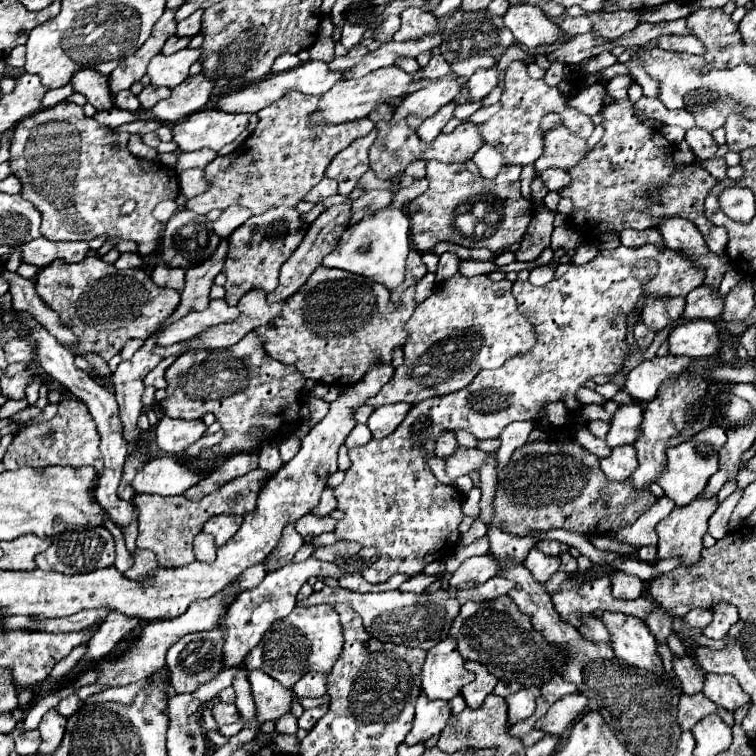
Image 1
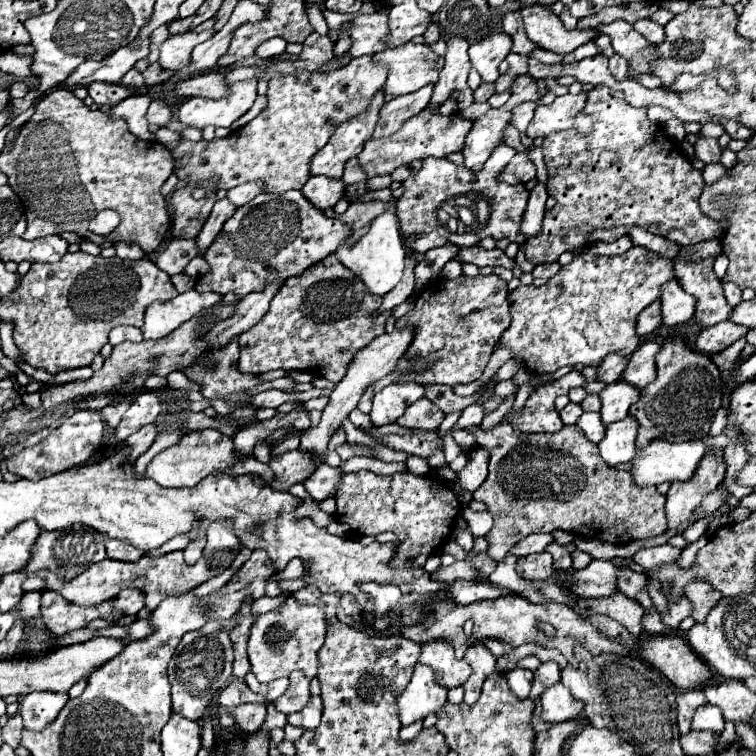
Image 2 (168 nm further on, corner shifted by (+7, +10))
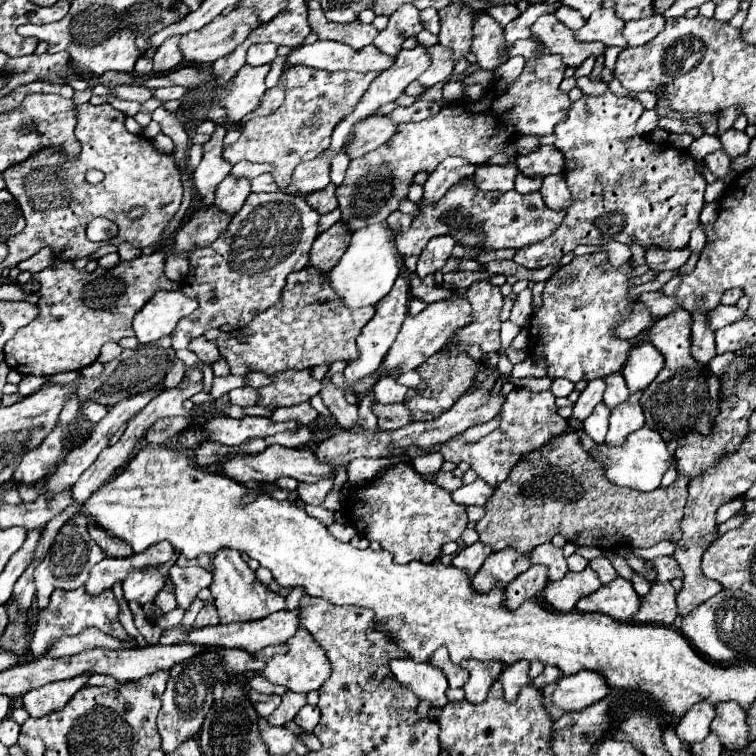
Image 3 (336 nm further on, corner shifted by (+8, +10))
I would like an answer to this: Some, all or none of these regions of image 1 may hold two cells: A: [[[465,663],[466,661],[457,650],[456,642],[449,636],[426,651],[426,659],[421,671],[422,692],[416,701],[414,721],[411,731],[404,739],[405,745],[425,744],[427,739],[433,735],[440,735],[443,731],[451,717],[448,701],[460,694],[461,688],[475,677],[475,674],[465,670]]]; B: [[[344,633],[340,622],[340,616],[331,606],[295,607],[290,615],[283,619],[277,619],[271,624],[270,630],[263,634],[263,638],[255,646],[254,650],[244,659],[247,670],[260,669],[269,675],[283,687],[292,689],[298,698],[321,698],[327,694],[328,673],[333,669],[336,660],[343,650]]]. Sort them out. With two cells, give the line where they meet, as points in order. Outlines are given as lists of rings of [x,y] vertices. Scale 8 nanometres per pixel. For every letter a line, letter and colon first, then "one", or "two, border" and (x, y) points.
A: two, border (422, 691), (429, 698), (442, 699), (447, 702)
B: two, border (327, 674), (309, 671), (292, 688)

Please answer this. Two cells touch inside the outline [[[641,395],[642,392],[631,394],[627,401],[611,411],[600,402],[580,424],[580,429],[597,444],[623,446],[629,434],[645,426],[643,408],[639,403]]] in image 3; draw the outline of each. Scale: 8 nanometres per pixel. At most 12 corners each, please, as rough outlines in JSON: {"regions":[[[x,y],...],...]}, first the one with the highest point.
{"regions":[[[642,392],[612,409],[604,444],[623,446],[645,426]],[[600,402],[580,424],[597,444],[604,444],[610,412]]]}

